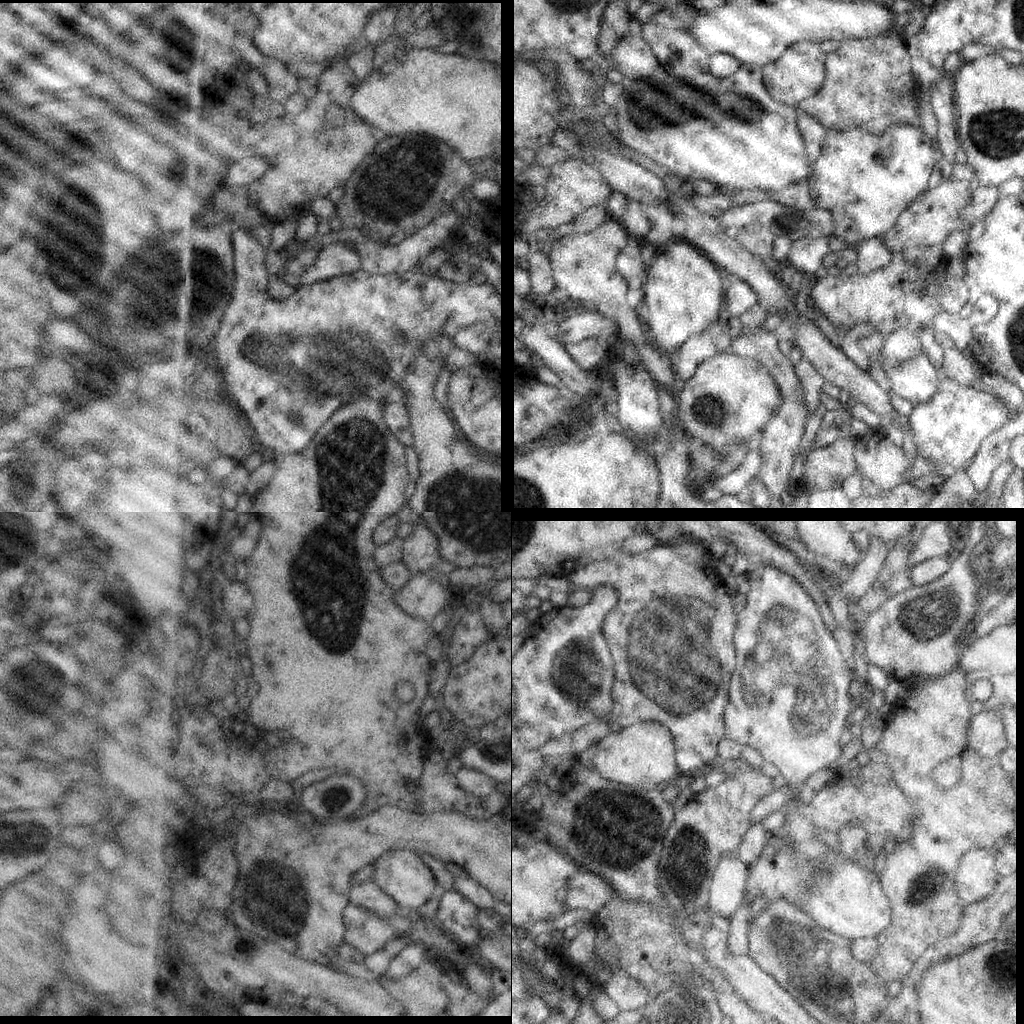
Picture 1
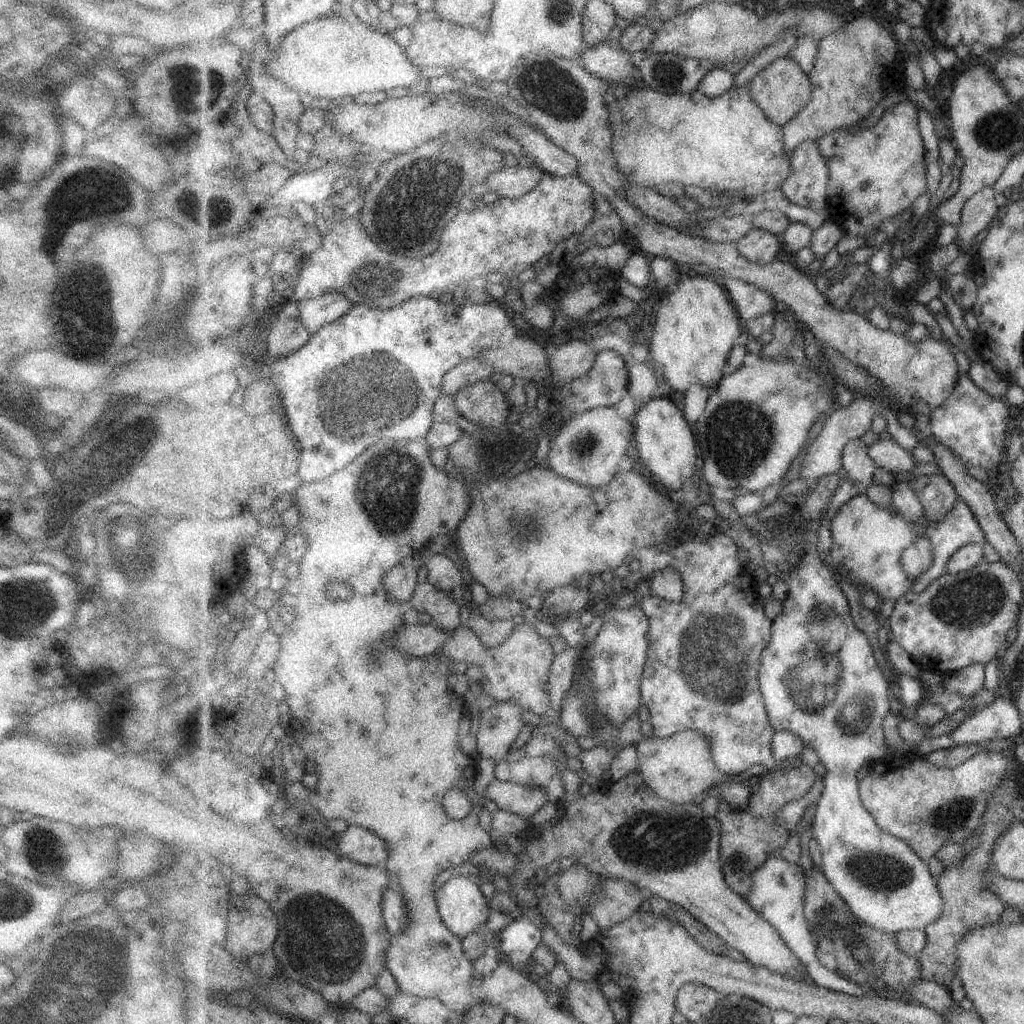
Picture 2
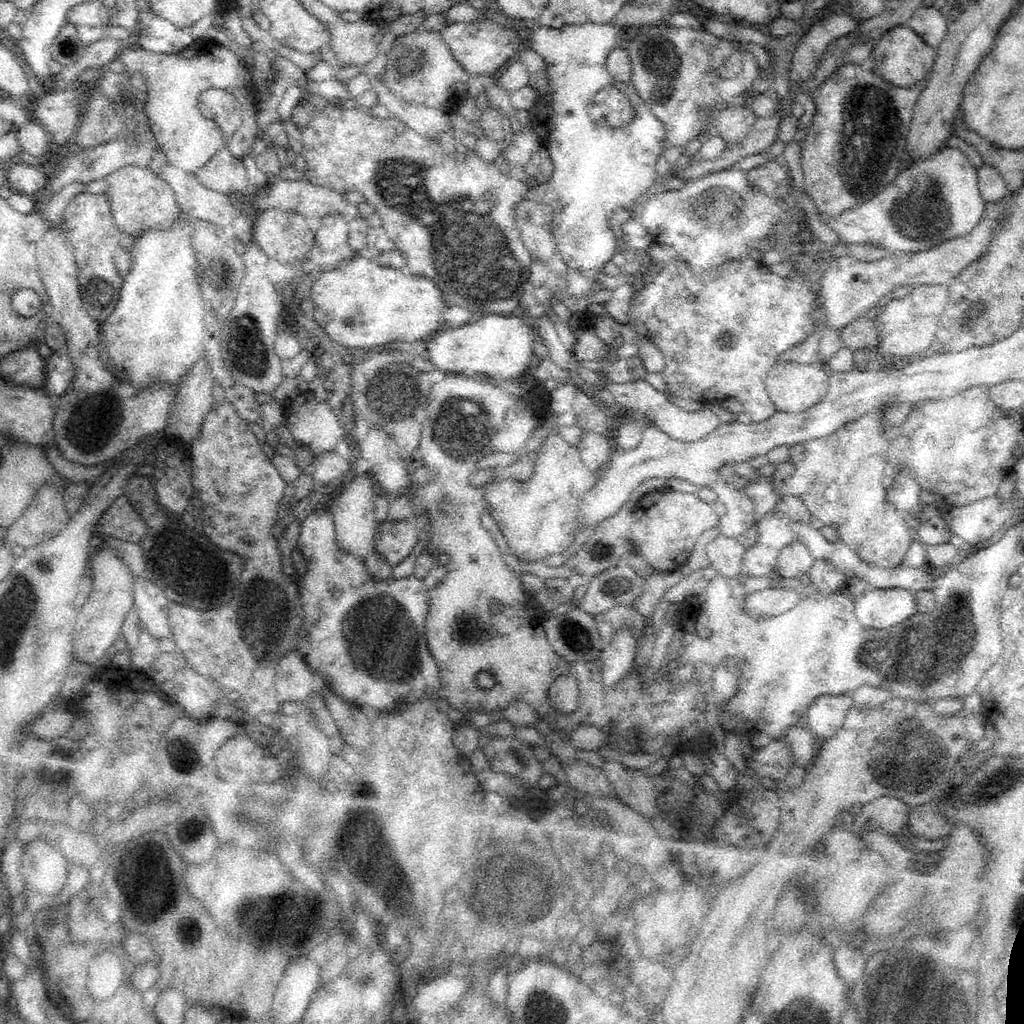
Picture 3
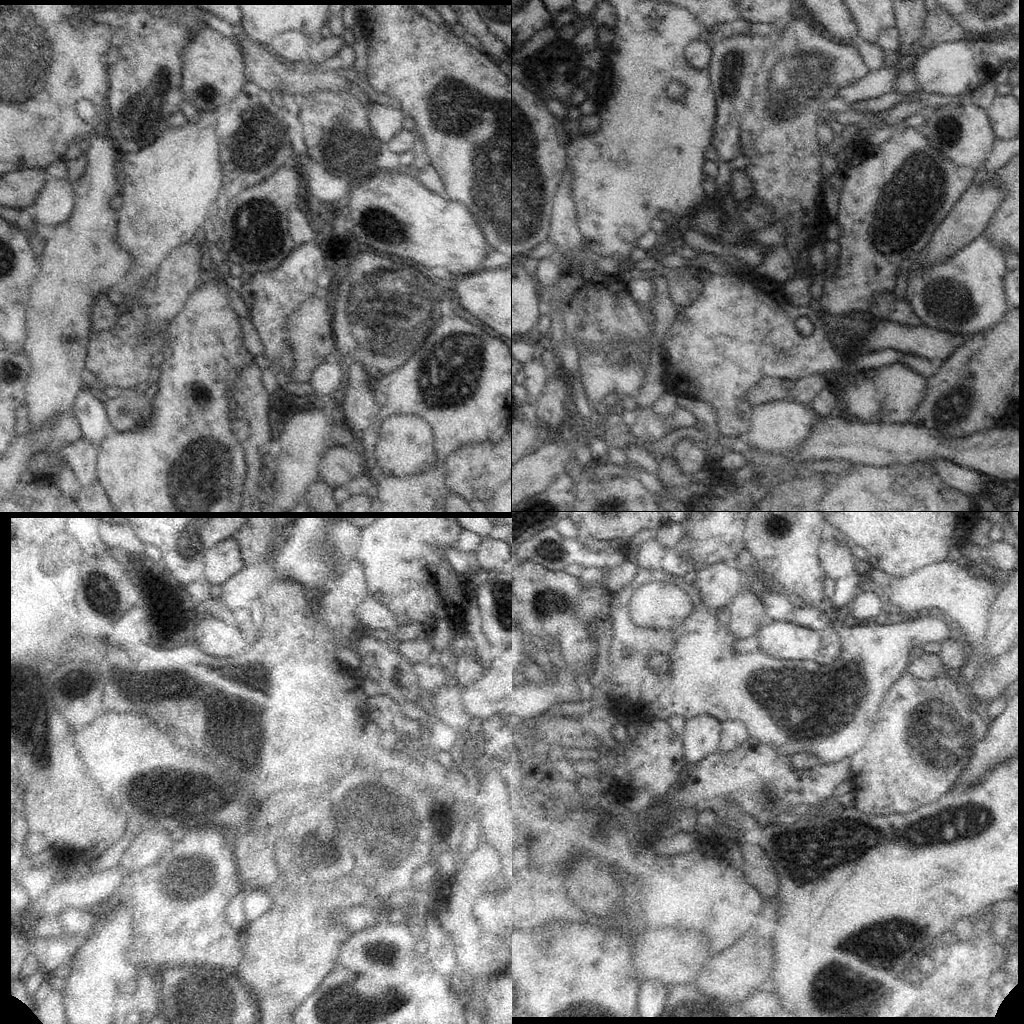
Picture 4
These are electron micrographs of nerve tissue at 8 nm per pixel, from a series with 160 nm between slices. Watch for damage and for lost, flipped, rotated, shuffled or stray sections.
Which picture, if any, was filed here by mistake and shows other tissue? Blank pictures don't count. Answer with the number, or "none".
none

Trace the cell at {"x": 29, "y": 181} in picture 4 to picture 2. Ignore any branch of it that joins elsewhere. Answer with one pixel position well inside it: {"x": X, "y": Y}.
{"x": 600, "y": 17}

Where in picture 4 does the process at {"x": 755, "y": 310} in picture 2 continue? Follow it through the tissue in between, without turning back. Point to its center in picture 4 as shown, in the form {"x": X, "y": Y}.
{"x": 386, "y": 121}

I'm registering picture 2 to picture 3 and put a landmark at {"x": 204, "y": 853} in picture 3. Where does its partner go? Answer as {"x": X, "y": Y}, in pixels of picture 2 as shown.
{"x": 134, "y": 251}

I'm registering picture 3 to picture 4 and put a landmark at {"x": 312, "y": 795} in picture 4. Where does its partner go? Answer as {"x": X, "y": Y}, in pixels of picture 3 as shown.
{"x": 448, "y": 880}

